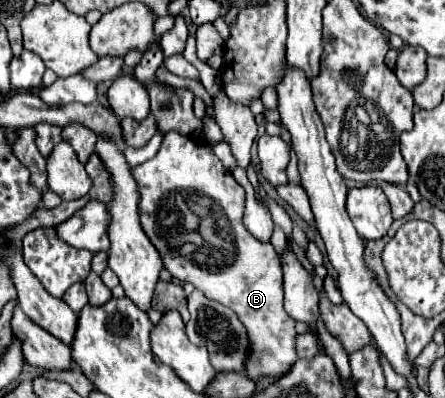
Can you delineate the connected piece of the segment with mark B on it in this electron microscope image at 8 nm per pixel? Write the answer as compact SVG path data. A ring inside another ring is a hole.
M169 131L169 133L165 133L163 143L161 143L157 155L155 155L153 159L149 159L149 161L137 165L137 167L133 169L133 177L135 177L135 181L137 181L137 185L139 185L139 191L141 191L141 203L139 203L141 225L143 225L145 233L149 235L151 243L157 247L161 259L163 259L165 269L167 269L173 277L177 277L177 279L181 279L181 281L187 281L187 283L193 283L193 285L195 285L199 291L203 291L209 299L219 301L221 305L233 309L233 311L237 313L239 321L245 325L247 337L251 339L251 345L249 345L249 361L245 361L247 377L253 379L253 381L255 381L255 379L265 379L265 377L275 379L275 377L281 377L283 373L287 373L287 371L295 365L295 361L297 361L297 347L295 347L297 331L295 331L295 321L293 321L293 319L285 313L285 309L283 309L283 273L281 273L279 257L277 257L277 253L275 253L275 249L273 249L271 243L261 243L261 241L257 241L257 239L245 229L245 225L243 225L243 221L241 221L241 219L243 219L243 209L245 209L245 191L243 191L243 187L233 179L233 175L227 173L227 169L223 167L223 163L215 157L211 145L209 145L209 143L193 143L193 139L191 139L189 135L181 135L181 133L177 133L177 131Z

